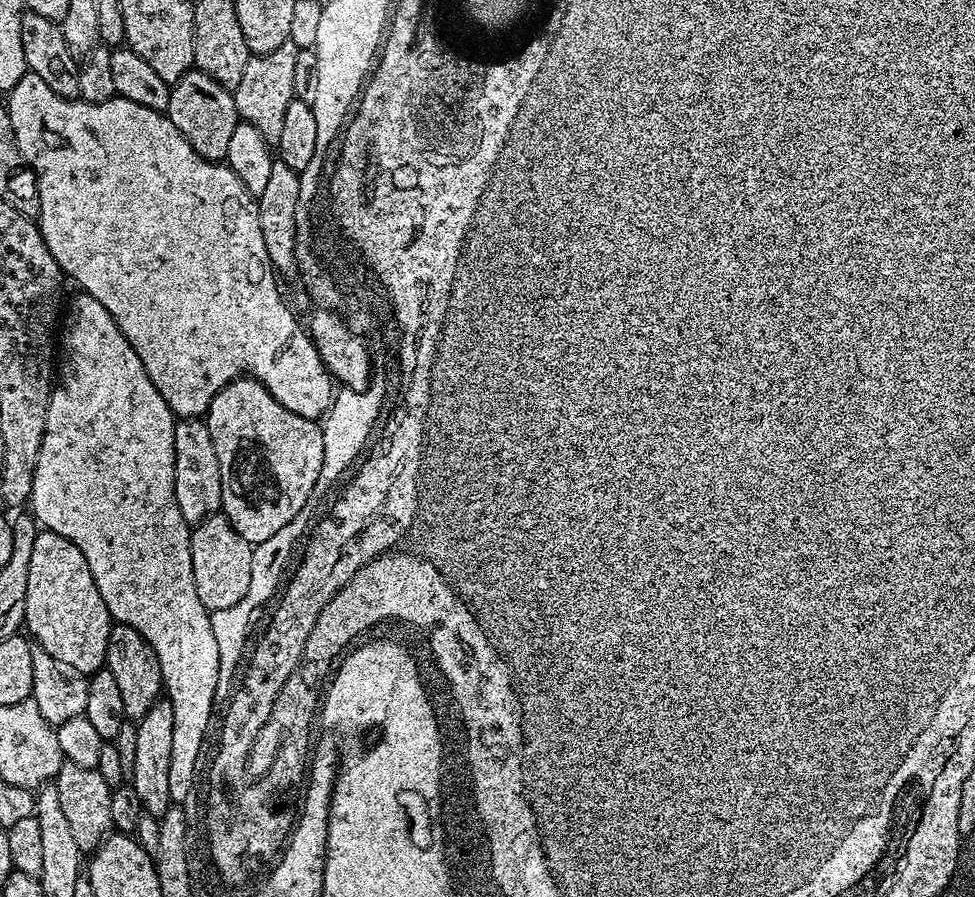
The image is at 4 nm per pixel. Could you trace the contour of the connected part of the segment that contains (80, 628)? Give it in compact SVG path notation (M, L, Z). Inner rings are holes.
M47 530L37 531L34 551L30 553L30 579L26 581L23 627L27 635L42 650L46 650L46 653L59 661L66 662L85 674L92 674L105 667L106 646L110 642L113 623L110 610L106 610L106 602L102 602L102 594L98 594L94 574L90 574L90 566L86 566L86 558L82 558L82 550L78 550L78 546L70 542L70 538L62 538L62 534L54 534Z

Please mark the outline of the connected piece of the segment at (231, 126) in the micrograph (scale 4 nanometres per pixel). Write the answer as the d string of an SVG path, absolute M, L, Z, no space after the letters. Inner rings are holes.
M189 70L176 84L171 85L169 108L170 122L178 126L182 138L194 146L195 152L208 161L221 163L229 157L229 143L241 123L236 112L233 93L208 73Z

